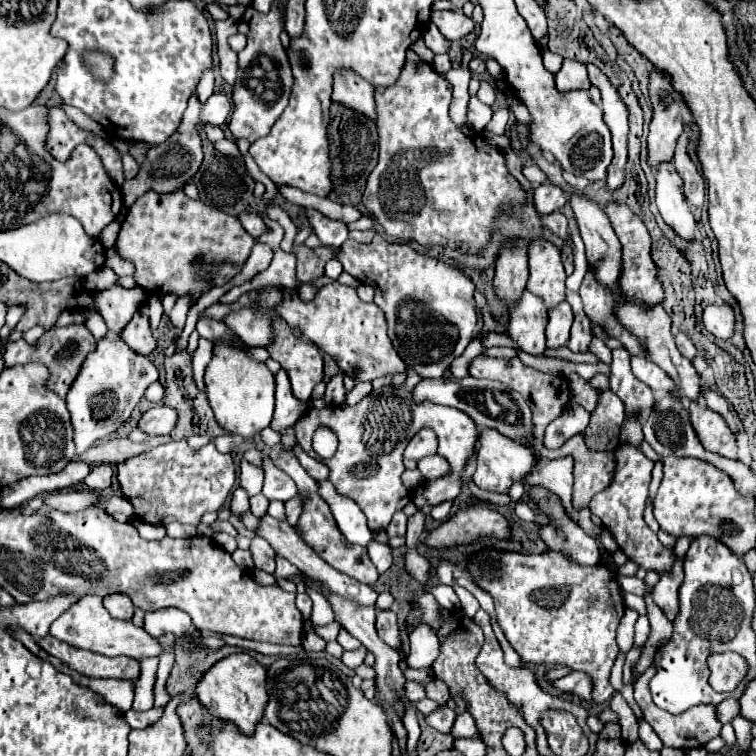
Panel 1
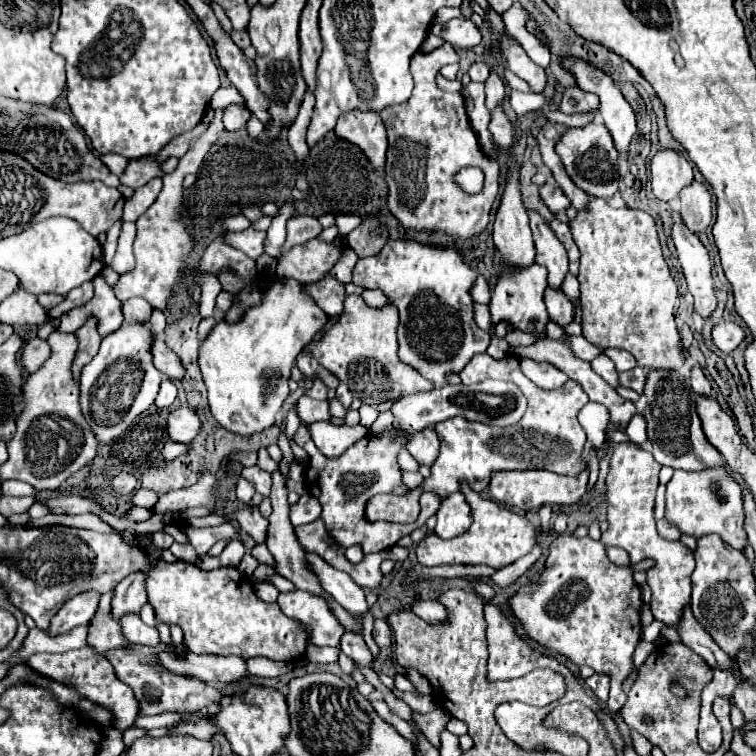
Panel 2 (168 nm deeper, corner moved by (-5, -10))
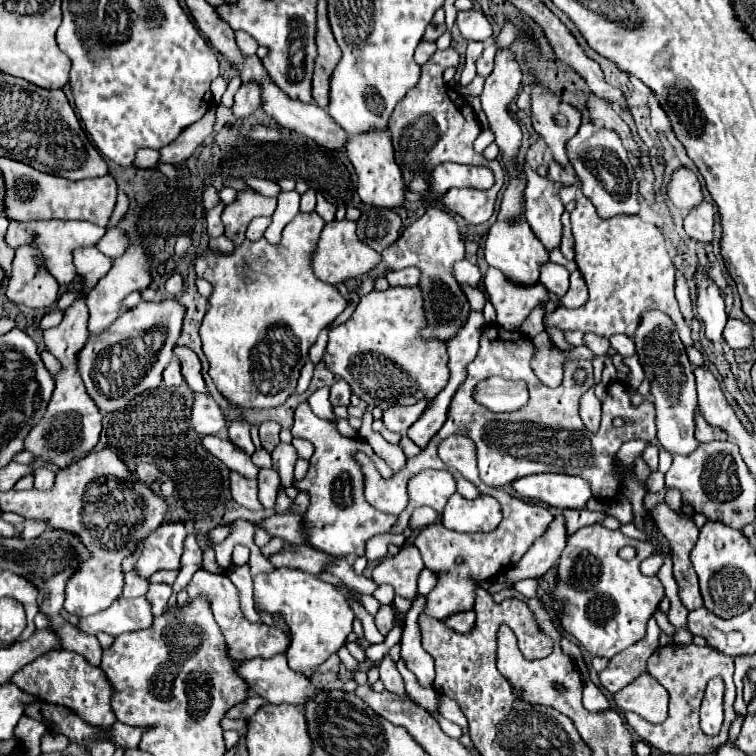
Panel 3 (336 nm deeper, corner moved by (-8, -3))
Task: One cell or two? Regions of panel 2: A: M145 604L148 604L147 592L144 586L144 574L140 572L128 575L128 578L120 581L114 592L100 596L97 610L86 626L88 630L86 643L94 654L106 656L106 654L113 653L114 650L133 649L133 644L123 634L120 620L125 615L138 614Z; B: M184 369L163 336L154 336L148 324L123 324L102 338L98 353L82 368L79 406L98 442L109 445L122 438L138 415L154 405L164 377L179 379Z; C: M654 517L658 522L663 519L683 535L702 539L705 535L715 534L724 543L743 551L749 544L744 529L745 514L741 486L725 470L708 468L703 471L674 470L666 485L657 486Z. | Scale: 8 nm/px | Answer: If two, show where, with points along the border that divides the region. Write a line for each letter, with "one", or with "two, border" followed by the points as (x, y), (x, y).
A: two, border (114, 592), (111, 596), (109, 613), (119, 620)
B: two, border (153, 335), (149, 348), (151, 362), (165, 376)
C: two, border (666, 484), (665, 501), (664, 517)

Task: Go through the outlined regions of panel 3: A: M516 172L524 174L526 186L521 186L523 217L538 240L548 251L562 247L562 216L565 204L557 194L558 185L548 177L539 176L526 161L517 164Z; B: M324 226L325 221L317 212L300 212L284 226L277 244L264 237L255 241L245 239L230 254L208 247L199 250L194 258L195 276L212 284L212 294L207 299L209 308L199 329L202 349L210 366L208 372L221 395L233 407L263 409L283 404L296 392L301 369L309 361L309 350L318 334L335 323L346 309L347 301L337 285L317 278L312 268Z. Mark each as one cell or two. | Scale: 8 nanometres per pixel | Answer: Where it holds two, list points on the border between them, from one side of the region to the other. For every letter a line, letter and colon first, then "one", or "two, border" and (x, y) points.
A: one
B: one

